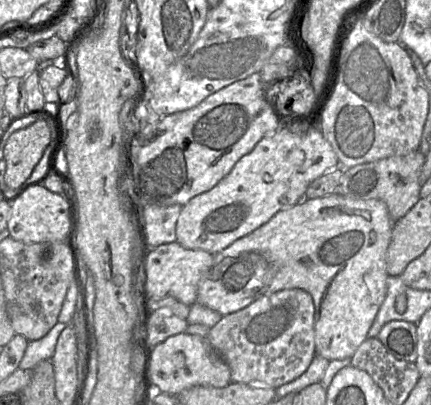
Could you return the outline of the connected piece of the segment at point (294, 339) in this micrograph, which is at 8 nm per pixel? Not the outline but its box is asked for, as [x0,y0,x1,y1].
[206,289,315,389]

